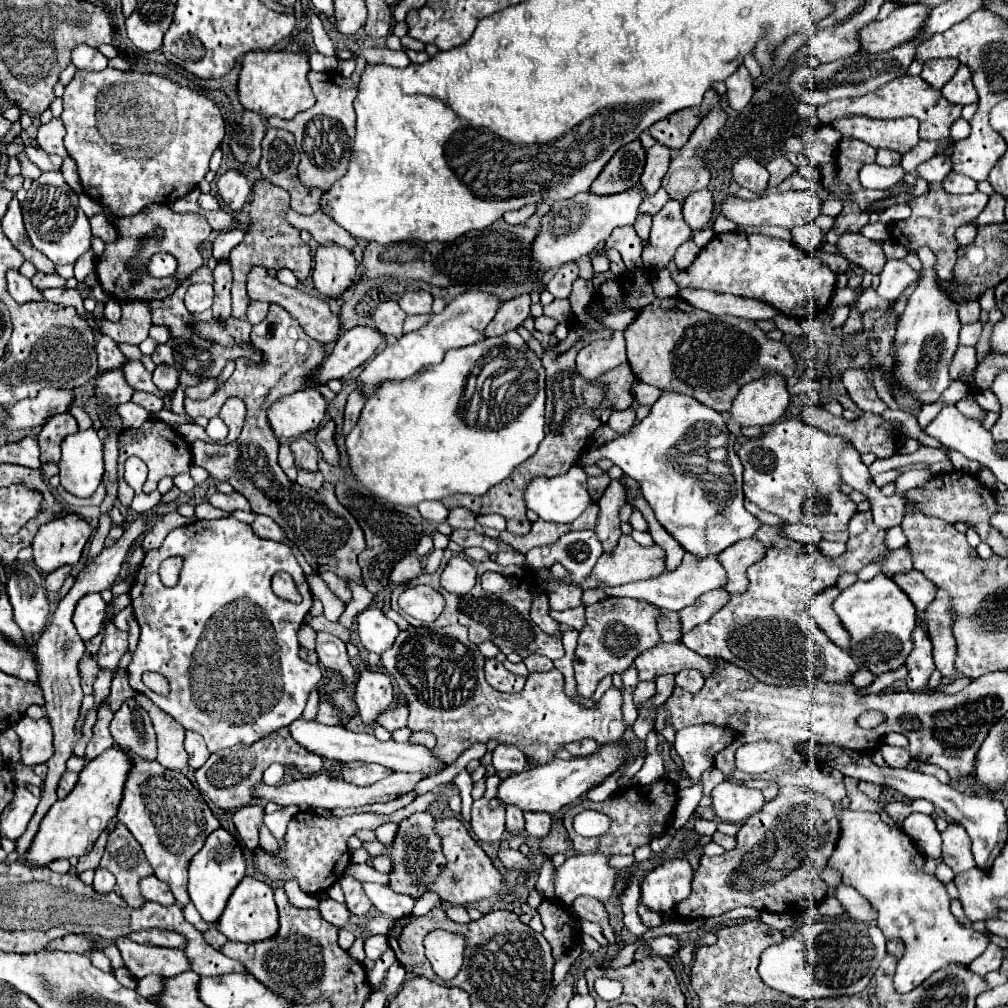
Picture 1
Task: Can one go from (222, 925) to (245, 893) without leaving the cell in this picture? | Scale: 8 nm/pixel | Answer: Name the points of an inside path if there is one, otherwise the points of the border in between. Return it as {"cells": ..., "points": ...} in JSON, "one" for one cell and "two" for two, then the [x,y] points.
{"cells":"one","points":[[235,906]]}

